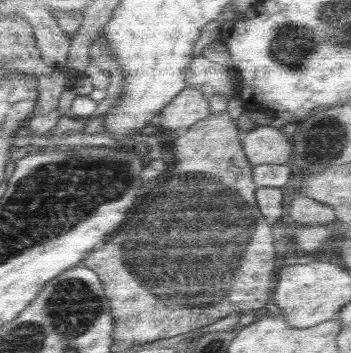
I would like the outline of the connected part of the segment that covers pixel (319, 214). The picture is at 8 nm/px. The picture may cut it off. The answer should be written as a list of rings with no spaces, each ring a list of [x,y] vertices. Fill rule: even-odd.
[[[300,197],[292,201],[284,211],[283,220],[292,220],[292,223],[303,225],[328,224],[335,218],[333,207],[310,198]]]

